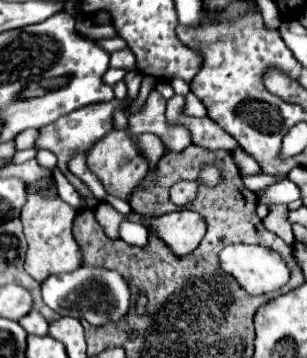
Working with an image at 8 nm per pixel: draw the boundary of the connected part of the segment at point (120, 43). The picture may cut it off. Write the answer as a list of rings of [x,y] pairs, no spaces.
[[[120,37],[112,39],[97,39],[99,46],[102,46],[108,53],[128,48],[127,43]]]

